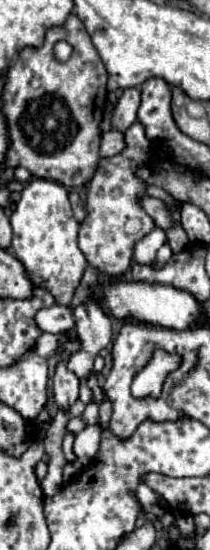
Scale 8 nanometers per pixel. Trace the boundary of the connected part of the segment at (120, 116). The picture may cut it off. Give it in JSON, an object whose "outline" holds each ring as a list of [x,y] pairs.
{"outline":[[[124,89],[122,97],[118,99],[114,113],[112,113],[112,129],[124,133],[136,121],[138,107],[140,107],[140,91],[138,89]]]}

